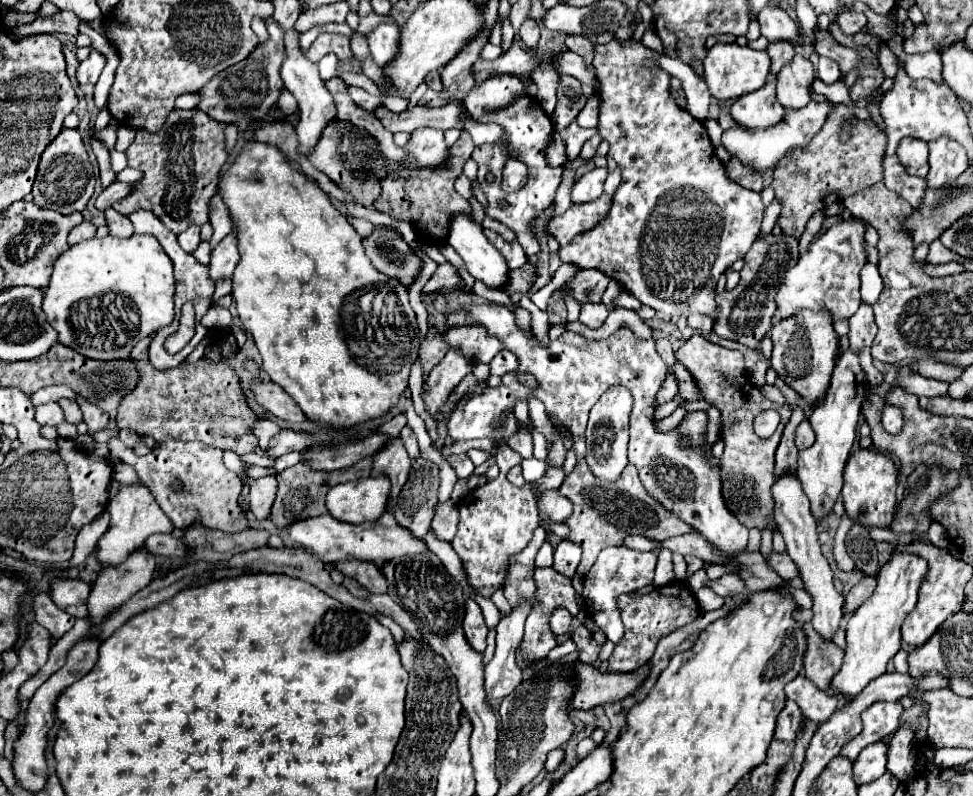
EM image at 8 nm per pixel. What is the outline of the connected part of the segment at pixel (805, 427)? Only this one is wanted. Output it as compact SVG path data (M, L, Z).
M804 419L804 421L798 425L796 435L794 435L794 441L796 441L796 447L798 447L798 449L806 449L806 447L810 447L810 445L814 443L814 431L812 431L808 419Z

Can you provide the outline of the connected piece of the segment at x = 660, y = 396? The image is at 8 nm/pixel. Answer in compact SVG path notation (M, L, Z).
M666 377L666 381L662 383L660 391L656 393L656 401L654 401L654 405L664 405L664 403L672 401L674 395L676 395L676 391L678 391L678 383L674 381L674 377Z

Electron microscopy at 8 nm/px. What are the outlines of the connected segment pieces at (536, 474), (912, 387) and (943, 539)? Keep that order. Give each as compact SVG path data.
M534 457L532 459L524 459L520 463L520 467L522 467L522 477L526 479L526 483L532 483L532 481L540 479L544 475L544 471L546 471L546 463L538 461Z
M903 367L898 370L897 381L899 386L908 393L917 397L940 397L948 393L948 383L934 378L922 377Z
M934 521L932 525L930 525L926 535L928 535L929 541L940 549L946 549L950 544L950 538L946 530L938 522Z

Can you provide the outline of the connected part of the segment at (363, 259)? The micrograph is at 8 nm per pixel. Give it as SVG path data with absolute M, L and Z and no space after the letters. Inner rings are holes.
M248 143L248 145L244 145L242 155L236 157L234 165L222 177L220 193L222 193L222 199L226 201L228 209L230 209L234 229L238 229L240 263L238 263L238 269L234 271L232 299L236 303L236 311L240 315L240 321L254 335L256 347L258 347L260 357L262 357L262 371L266 371L268 377L294 399L294 403L304 411L304 415L310 421L316 421L324 427L350 429L350 427L356 427L356 425L362 425L366 421L372 421L372 419L386 415L398 403L398 399L404 395L404 391L408 389L410 369L412 369L412 365L418 357L418 349L420 349L420 341L416 341L418 323L416 323L416 315L410 307L406 287L398 279L394 279L394 285L388 285L388 277L384 273L380 273L378 269L374 269L374 265L370 263L370 259L364 253L360 235L346 221L346 217L330 203L330 195L324 193L316 185L316 181L310 179L308 175L294 171L286 163L286 159L284 159L284 155L280 153L278 147L268 145L268 143Z

